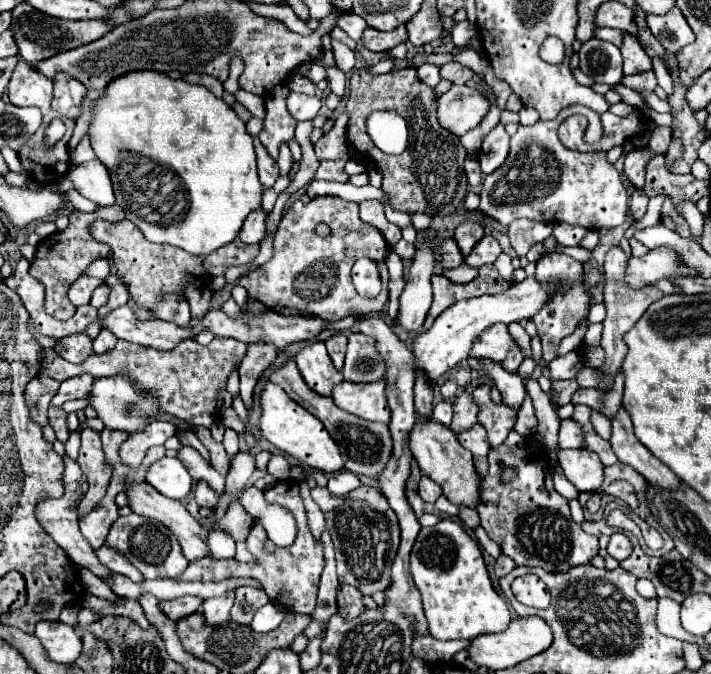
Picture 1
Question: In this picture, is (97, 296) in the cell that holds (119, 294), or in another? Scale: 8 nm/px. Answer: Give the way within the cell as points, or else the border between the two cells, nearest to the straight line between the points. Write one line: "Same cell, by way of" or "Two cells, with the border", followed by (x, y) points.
Two cells, with the border (98, 310), (100, 309), (100, 307), (105, 307), (109, 299), (110, 290), (108, 285), (104, 284)

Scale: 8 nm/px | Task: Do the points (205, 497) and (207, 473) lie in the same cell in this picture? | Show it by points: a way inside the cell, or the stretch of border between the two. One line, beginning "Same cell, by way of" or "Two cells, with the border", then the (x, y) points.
Two cells, with the border (198, 481), (207, 481), (212, 486), (212, 489), (215, 489), (218, 492), (218, 495), (221, 496)

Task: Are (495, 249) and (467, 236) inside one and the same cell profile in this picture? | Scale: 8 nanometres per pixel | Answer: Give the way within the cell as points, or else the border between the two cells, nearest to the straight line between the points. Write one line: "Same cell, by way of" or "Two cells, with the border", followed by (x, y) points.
Two cells, with the border (463, 256), (470, 254), (470, 251), (474, 248), (474, 245), (476, 245), (476, 243), (480, 241), (480, 239), (482, 239), (482, 237), (486, 233)

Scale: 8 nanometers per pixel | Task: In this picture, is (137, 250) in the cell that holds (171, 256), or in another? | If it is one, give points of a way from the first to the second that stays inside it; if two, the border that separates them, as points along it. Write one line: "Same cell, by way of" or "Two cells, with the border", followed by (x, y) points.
Same cell, by way of (167, 262)

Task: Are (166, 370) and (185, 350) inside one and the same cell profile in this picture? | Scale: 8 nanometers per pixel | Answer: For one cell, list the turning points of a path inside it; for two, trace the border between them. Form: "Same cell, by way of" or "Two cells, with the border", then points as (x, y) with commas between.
Same cell, by way of (174, 358)

